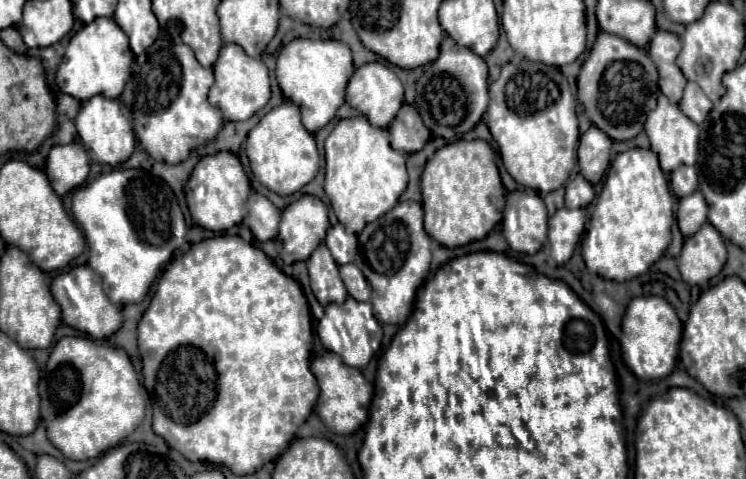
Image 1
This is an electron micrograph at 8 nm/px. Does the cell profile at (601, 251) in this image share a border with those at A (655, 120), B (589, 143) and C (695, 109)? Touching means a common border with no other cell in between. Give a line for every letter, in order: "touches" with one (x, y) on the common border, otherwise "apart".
A: touches (658, 161)
B: touches (608, 168)
C: apart

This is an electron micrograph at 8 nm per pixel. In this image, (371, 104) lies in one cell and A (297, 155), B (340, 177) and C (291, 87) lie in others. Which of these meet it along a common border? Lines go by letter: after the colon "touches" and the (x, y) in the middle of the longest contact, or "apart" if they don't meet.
A: apart
B: touches (372, 123)
C: touches (347, 84)

